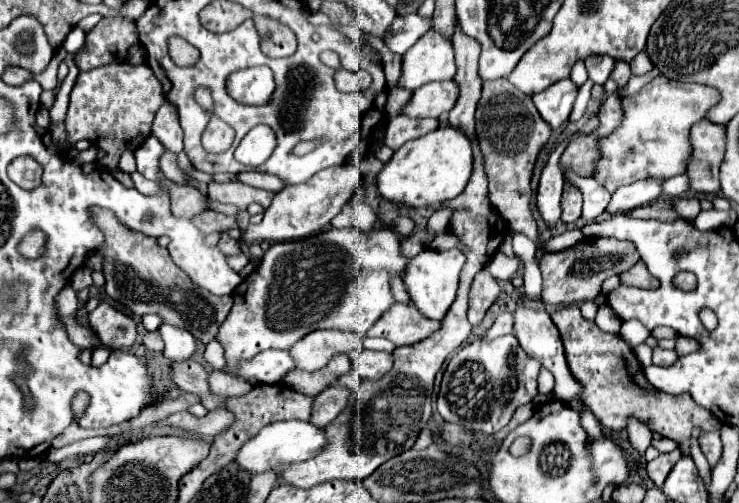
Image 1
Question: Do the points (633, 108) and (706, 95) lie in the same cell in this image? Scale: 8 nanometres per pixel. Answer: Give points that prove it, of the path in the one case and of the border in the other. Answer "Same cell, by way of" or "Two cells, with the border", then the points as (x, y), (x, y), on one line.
Same cell, by way of (668, 108)

